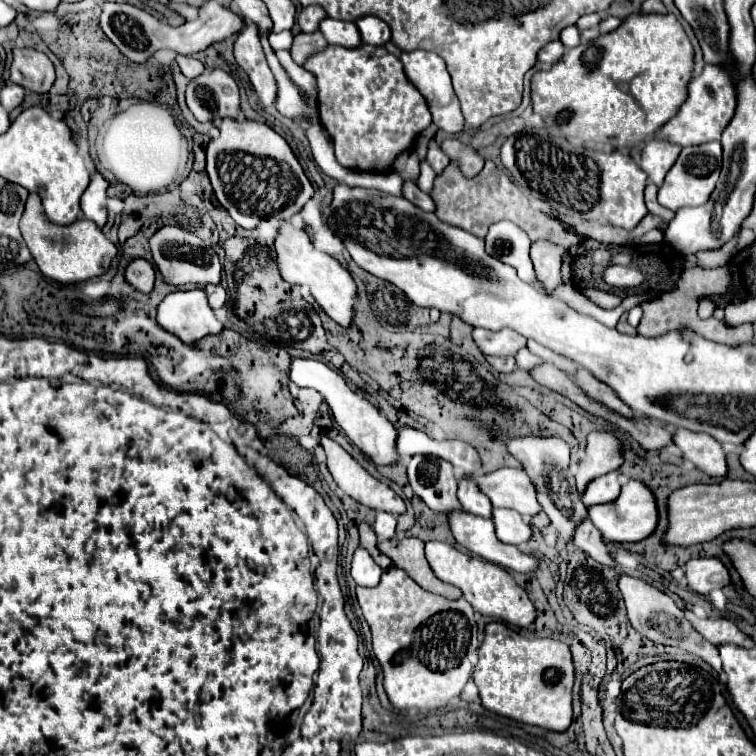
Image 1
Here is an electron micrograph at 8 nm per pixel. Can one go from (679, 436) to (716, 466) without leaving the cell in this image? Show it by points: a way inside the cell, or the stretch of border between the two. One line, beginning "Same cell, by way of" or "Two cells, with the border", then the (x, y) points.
Same cell, by way of (696, 456)

